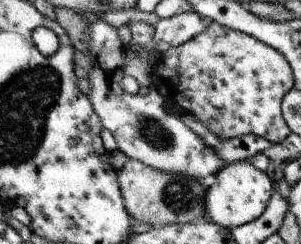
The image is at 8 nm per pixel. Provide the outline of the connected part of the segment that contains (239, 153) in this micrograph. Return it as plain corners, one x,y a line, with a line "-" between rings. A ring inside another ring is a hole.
181,112
179,118
186,127
190,127
222,159
224,165
250,159
250,157
262,153
273,145
263,137
252,134
236,139
220,139
210,129
206,129
200,121
196,121
196,117
192,117
190,113

